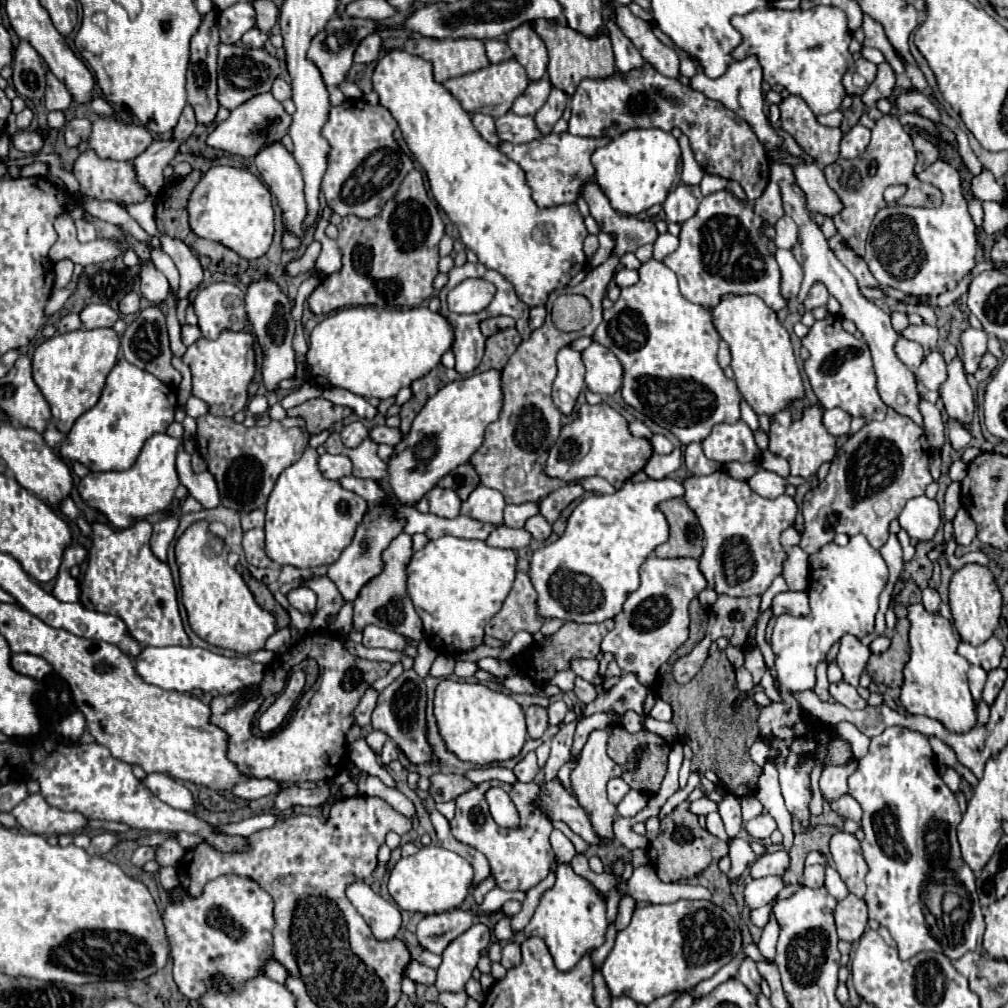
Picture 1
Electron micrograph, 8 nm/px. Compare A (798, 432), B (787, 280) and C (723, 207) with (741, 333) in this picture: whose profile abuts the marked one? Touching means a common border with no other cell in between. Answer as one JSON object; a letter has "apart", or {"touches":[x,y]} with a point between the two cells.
{"A":{"touches":[778,412]},"B":"apart","C":{"touches":[748,294]}}

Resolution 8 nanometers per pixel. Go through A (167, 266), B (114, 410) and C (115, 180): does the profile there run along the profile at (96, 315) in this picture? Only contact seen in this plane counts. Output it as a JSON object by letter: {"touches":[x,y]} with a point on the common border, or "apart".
{"A":"apart","B":"apart","C":"apart"}

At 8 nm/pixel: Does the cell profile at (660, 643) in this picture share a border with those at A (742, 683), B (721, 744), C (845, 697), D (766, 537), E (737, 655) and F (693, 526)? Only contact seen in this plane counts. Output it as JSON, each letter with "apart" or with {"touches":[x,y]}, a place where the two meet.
{"A":"apart","B":{"touches":[658,670]},"C":"apart","D":{"touches":[702,574]},"E":"apart","F":{"touches":[676,557]}}

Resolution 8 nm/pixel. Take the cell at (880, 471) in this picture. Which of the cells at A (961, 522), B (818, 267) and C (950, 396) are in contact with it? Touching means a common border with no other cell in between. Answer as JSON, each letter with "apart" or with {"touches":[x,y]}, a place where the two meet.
{"A":"apart","B":{"touches":[905,415]},"C":"apart"}

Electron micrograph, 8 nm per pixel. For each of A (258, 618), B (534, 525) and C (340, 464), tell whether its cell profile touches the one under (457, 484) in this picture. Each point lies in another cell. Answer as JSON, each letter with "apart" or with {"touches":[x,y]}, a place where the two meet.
{"A":"apart","B":"apart","C":"apart"}

